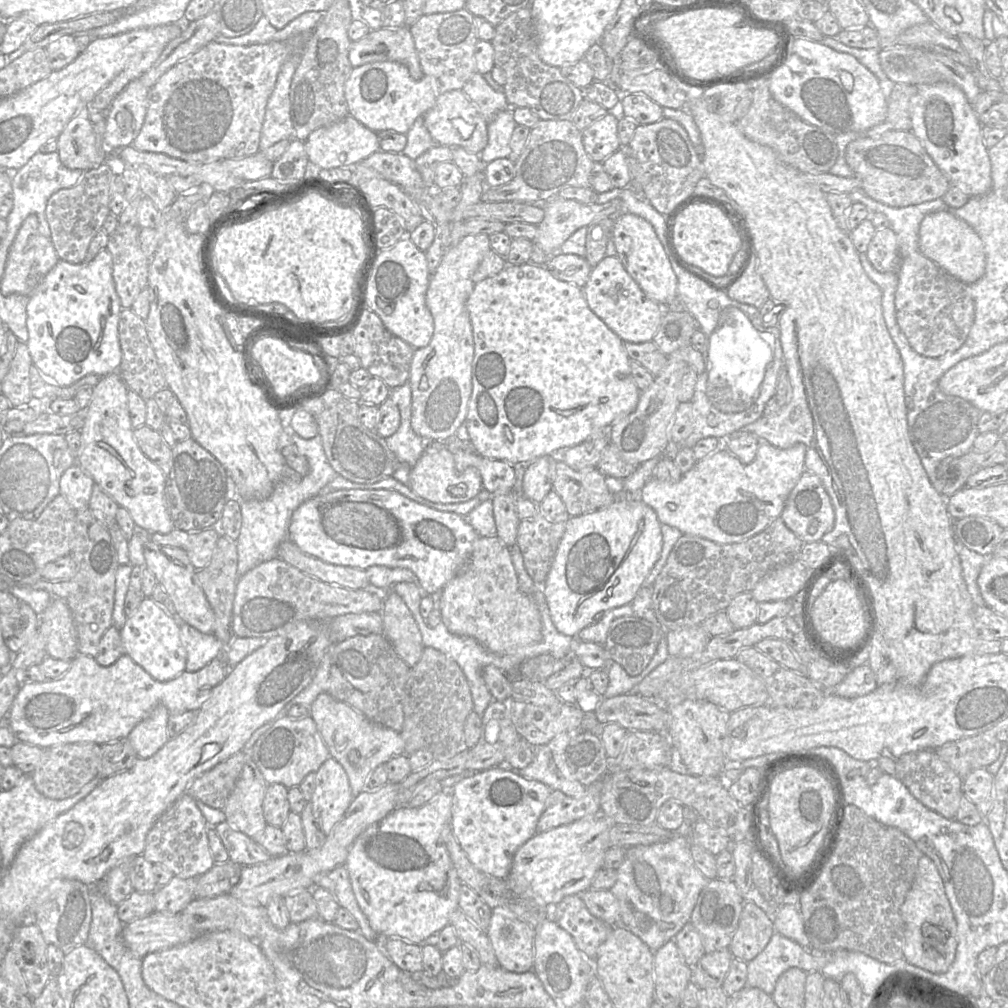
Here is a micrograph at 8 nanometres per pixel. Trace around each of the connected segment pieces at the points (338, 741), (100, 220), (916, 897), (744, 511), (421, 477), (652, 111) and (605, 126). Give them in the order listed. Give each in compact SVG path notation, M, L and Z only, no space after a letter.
M322 693L315 699L310 705L309 715L316 723L330 757L337 760L345 769L354 794L366 788L365 780L374 769L393 757L406 755L405 743L399 732L369 720L329 693Z
M104 162L96 168L85 171L75 186L60 189L47 200L44 215L60 260L74 264L89 262L89 245L110 214L110 190L115 177L111 167Z
M922 855L911 889L900 908L904 921L903 955L909 963L933 973L945 973L955 959L957 926L943 880L934 862Z
M761 441L755 459L745 464L726 448L720 448L698 460L677 482L652 478L635 498L651 507L662 525L677 528L683 535L699 536L720 544L739 543L760 533L780 517L790 492L806 471L805 456L806 446L802 443L780 449Z
M427 447L409 474L408 486L418 496L435 503L462 503L476 497L483 489L482 478L474 468L458 469L447 448Z
M622 93L620 110L638 125L653 124L664 118L662 107L642 93Z
M610 112L581 131L583 146L595 162L603 162L622 148L617 134L618 119Z

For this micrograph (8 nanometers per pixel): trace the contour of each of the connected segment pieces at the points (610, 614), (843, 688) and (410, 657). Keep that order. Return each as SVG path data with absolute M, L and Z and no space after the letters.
M630 604L607 611L595 624L580 630L577 640L603 645L610 653L610 661L619 664L631 676L640 675L654 657L666 630L660 624L634 616Z
M868 664L852 669L841 683L833 687L833 694L854 699L866 696L877 688L876 675Z
M392 589L384 592L382 609L383 635L409 668L415 666L424 651L421 632L404 601Z

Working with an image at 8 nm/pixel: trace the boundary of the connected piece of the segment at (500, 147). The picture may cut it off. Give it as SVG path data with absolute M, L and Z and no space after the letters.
M513 111L499 112L488 124L488 143L478 154L482 161L489 163L498 158L509 158L510 140L517 124Z

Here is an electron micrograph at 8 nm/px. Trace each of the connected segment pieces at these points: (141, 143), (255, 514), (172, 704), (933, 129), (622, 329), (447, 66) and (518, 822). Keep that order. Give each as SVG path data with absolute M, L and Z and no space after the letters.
M296 37L287 41L270 42L266 44L253 45L235 45L212 41L197 52L191 54L185 59L166 71L157 82L149 89L148 106L143 126L133 140L132 146L140 151L163 153L173 158L182 159L195 163L210 163L225 159L247 157L257 153L260 150L260 137L262 125L265 118L266 106L270 95L272 94L277 77L285 62L297 51L302 52L304 43L308 37Z
M290 431L290 440L297 451L306 457L309 471L302 477L288 477L277 482L265 499L239 500L242 524L235 543L238 552L238 572L245 574L262 562L277 558L279 545L288 539L288 528L293 512L306 500L318 495L337 474L330 466L319 435L305 439Z
M82 654L76 655L70 662L70 668L62 677L47 682L27 682L20 687L8 713L8 727L19 742L49 748L68 743L96 743L101 746L127 738L131 730L149 717L159 704L164 705L170 715L198 711L209 691L224 680L231 668L217 657L198 671L184 671L174 679L161 682L153 679L128 655L122 655L109 666L102 666L93 657Z
M946 82L915 86L917 92L911 98L911 133L919 139L928 155L951 184L957 186L969 198L987 194L992 187L992 178L988 148L984 145L981 135L983 125L965 94L956 86Z
M605 256L597 263L582 290L589 308L624 342L652 341L665 308L642 291L617 256Z
M465 8L452 12L424 14L409 27L423 73L434 77L441 94L462 90L472 75L478 72L474 51L479 38L474 17Z
M501 766L473 772L451 787L450 827L471 863L480 871L507 878L516 851L537 832L538 820L552 789Z

